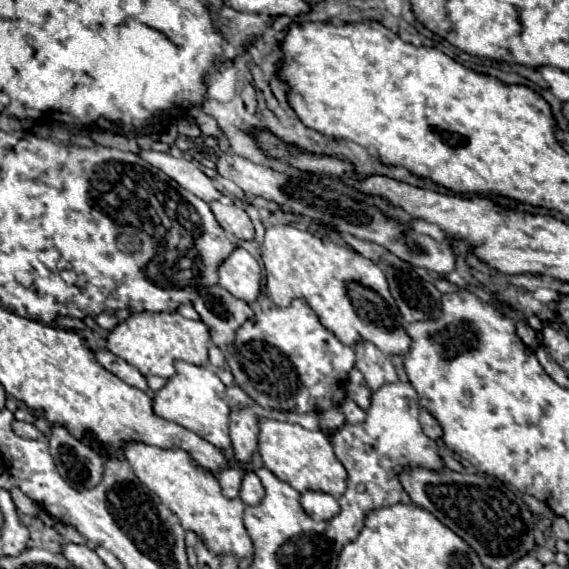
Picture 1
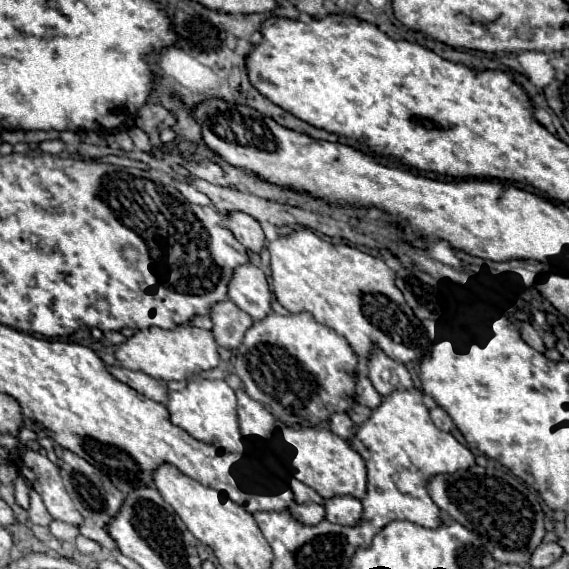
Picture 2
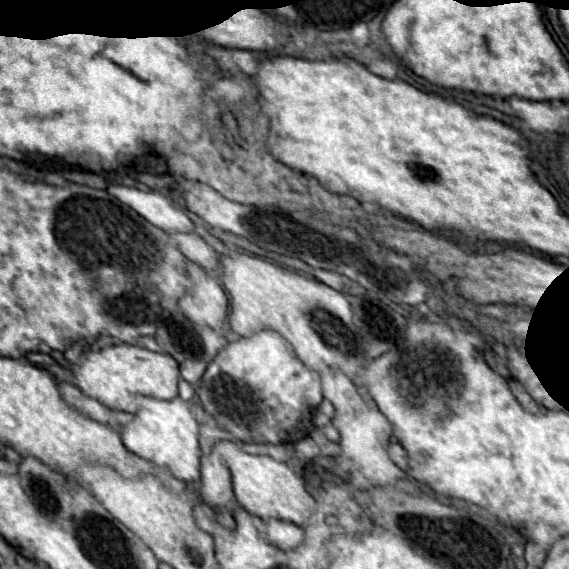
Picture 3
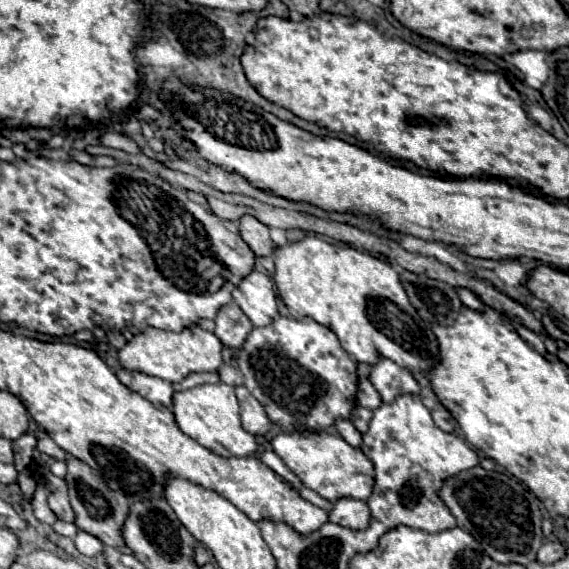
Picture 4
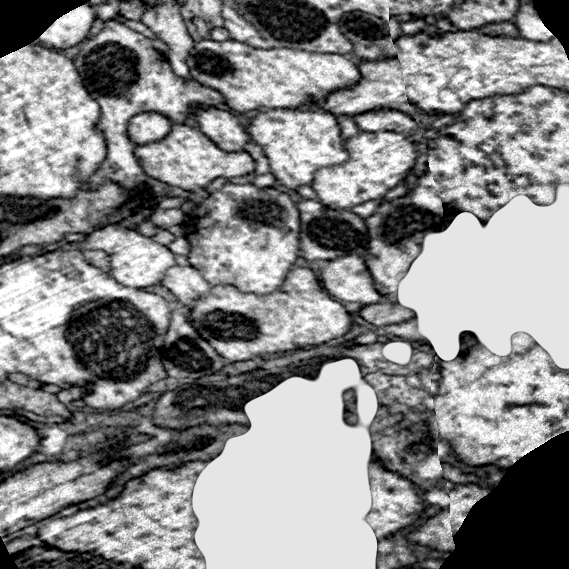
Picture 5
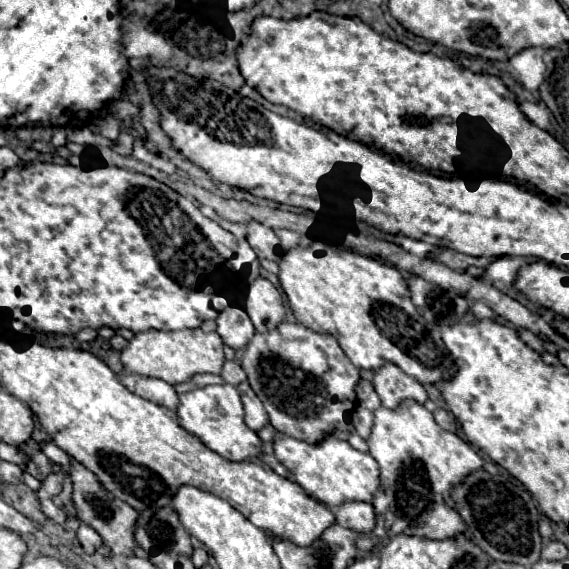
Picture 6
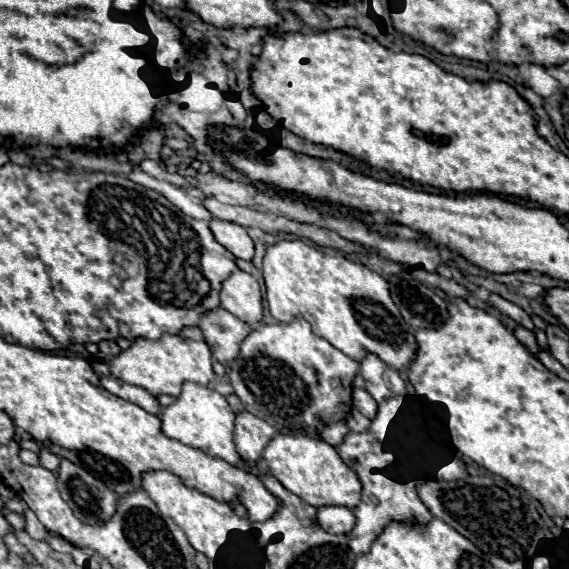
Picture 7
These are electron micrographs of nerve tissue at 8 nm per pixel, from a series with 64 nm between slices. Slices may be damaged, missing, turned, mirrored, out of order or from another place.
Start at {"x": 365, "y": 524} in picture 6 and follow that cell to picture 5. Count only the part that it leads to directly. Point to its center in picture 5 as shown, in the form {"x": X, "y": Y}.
{"x": 147, "y": 127}

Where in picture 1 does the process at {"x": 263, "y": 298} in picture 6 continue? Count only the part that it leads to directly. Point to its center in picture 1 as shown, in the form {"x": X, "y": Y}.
{"x": 241, "y": 274}

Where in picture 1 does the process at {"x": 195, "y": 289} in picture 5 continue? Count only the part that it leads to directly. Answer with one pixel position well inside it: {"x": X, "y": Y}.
{"x": 378, "y": 370}

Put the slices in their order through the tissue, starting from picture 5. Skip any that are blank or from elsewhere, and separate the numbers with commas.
5, 3, 1, 7, 2, 4, 6

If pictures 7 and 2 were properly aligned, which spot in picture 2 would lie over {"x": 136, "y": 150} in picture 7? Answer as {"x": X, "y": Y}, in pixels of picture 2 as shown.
{"x": 140, "y": 136}

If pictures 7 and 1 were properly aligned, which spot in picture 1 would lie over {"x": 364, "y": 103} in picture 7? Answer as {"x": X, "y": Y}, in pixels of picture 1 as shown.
{"x": 378, "y": 96}

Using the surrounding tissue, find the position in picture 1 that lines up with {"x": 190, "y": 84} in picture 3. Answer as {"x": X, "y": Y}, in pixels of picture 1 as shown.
{"x": 224, "y": 50}

